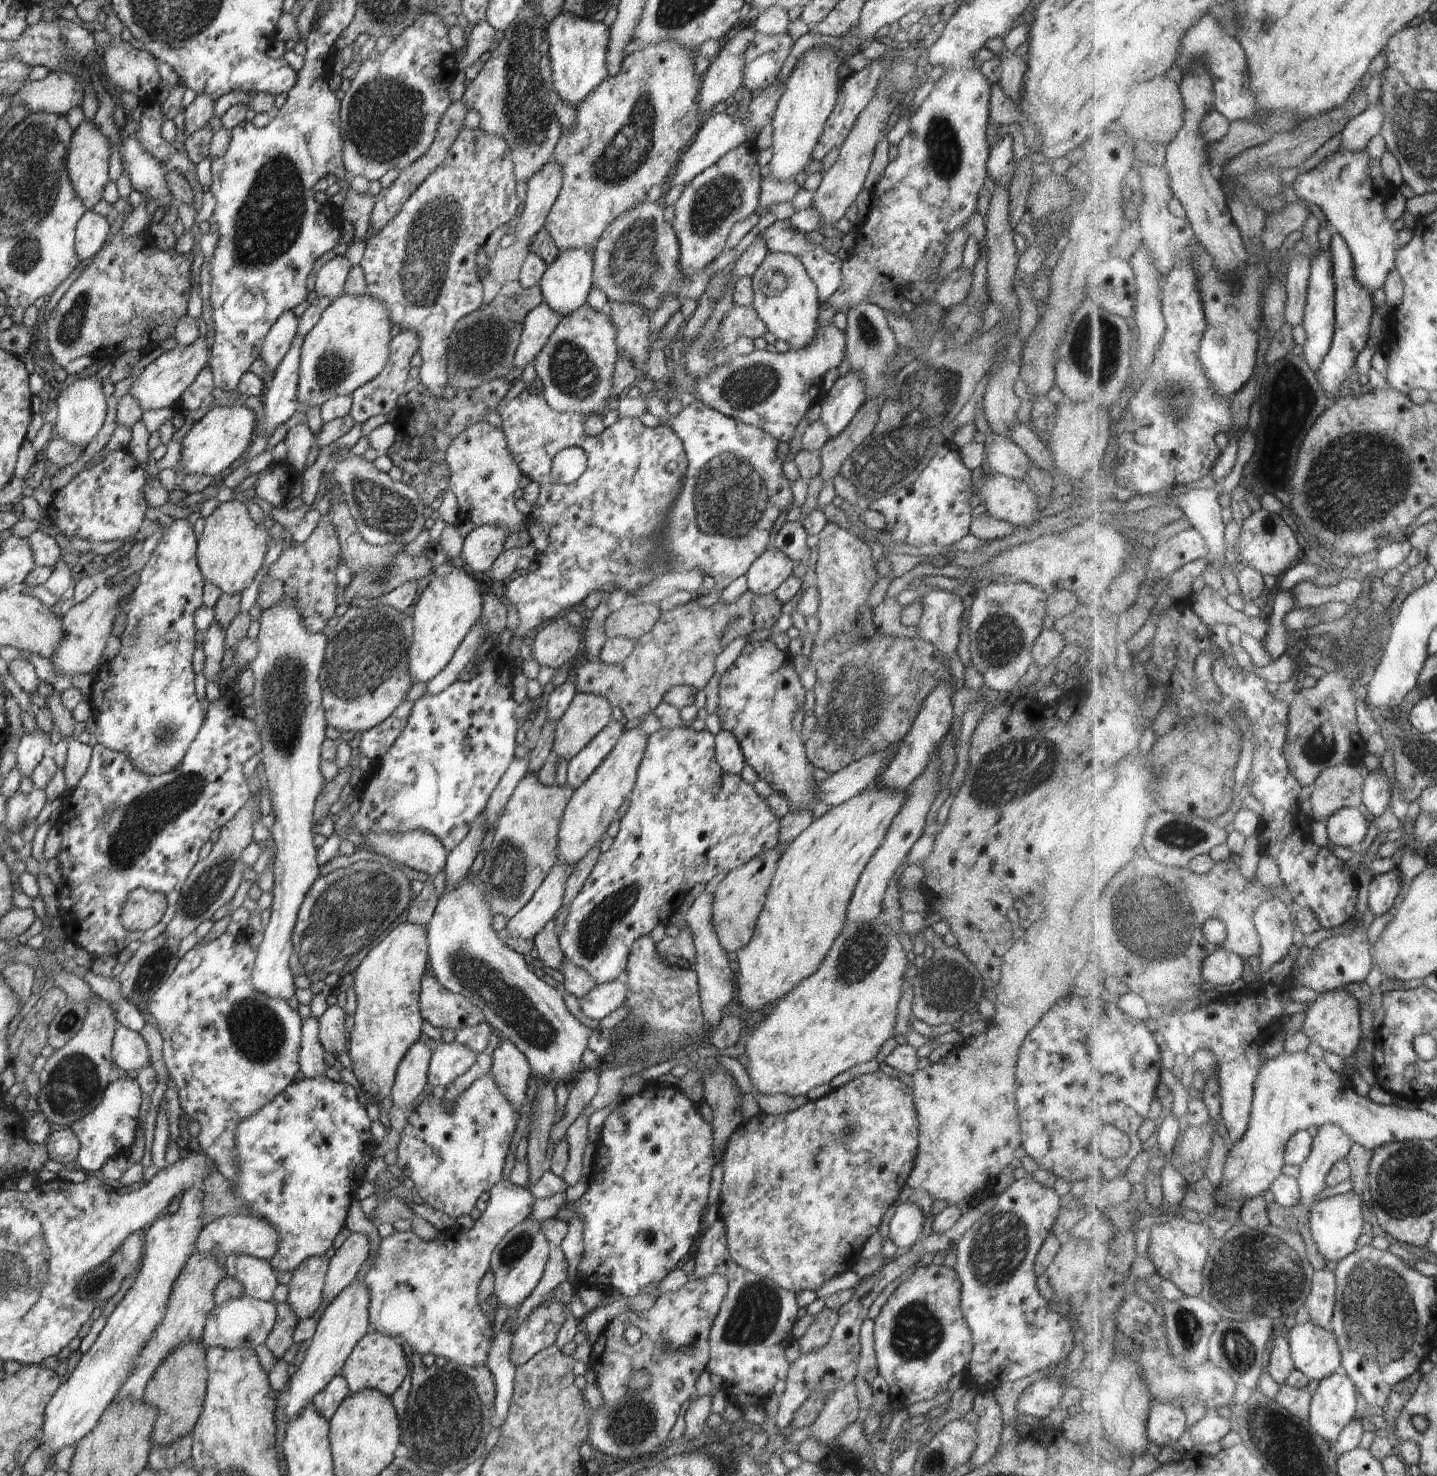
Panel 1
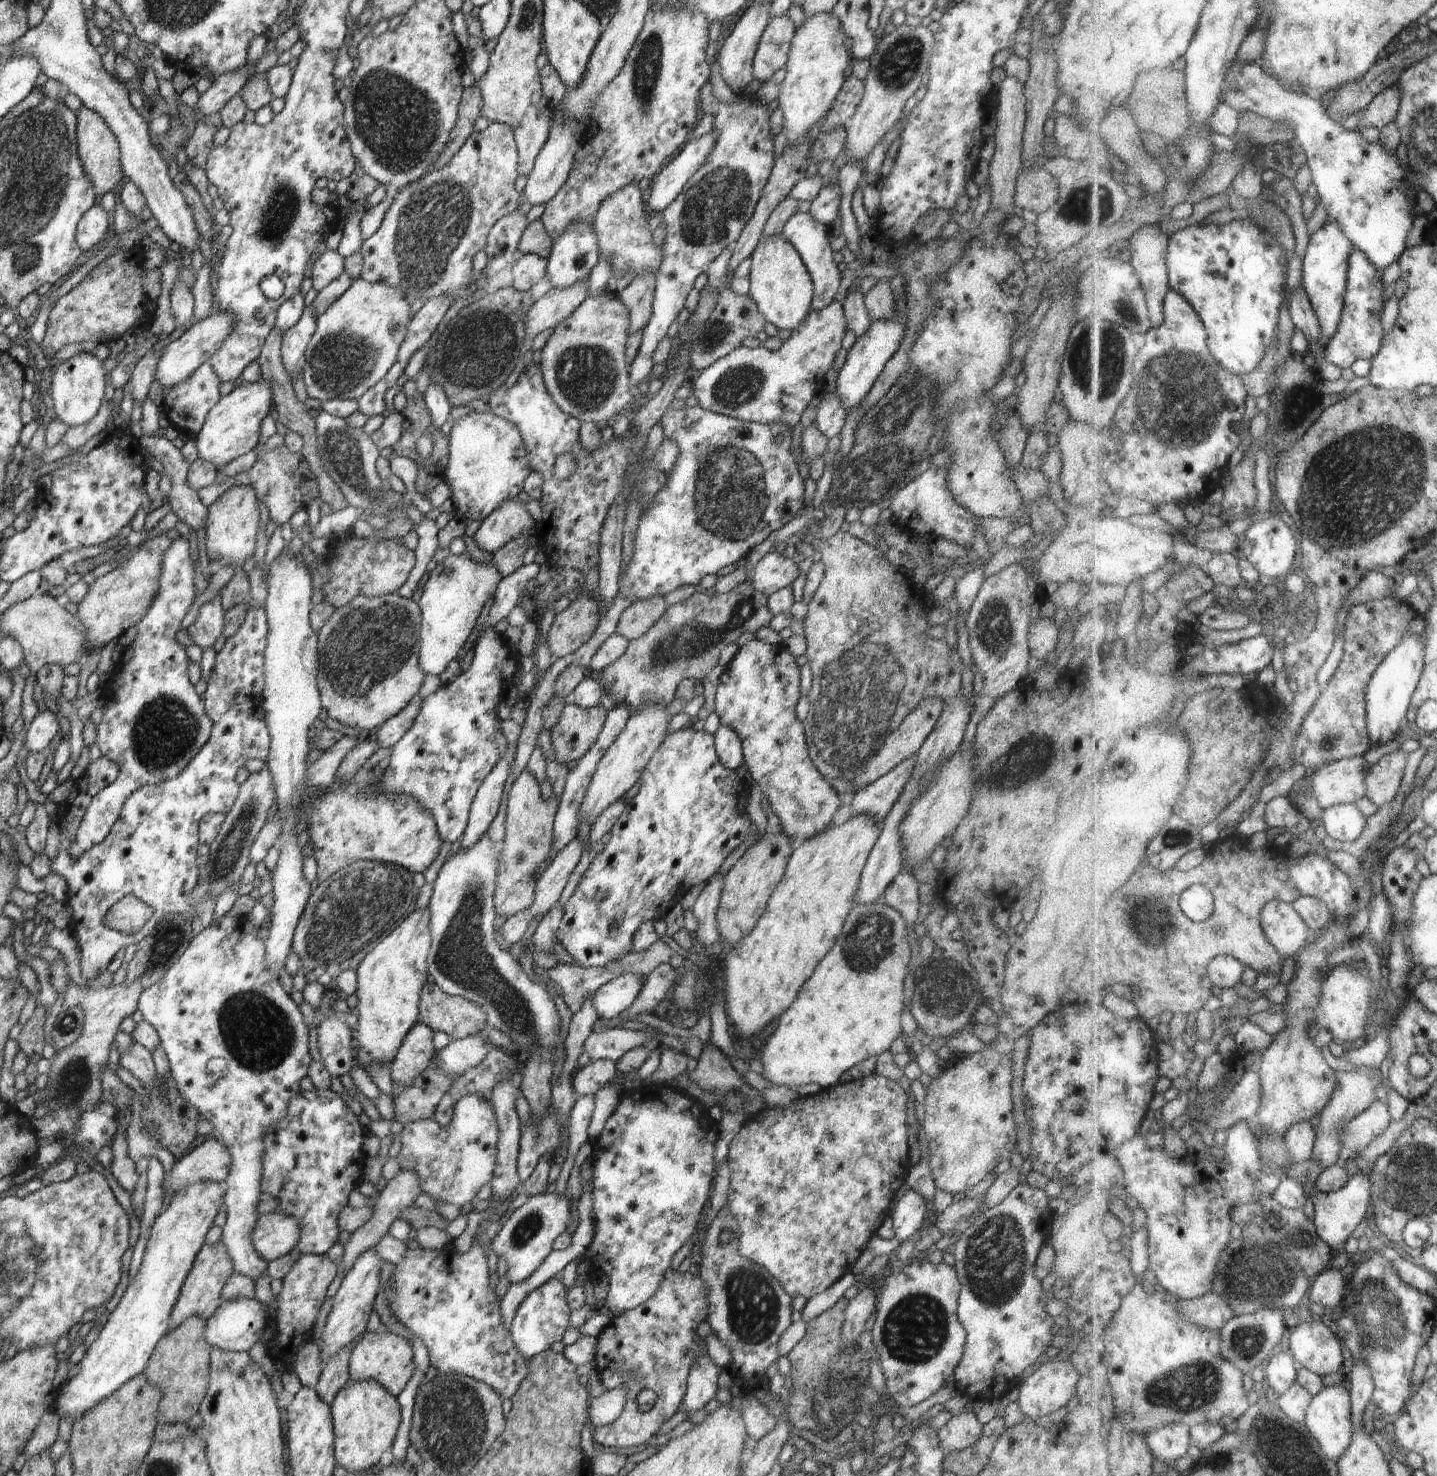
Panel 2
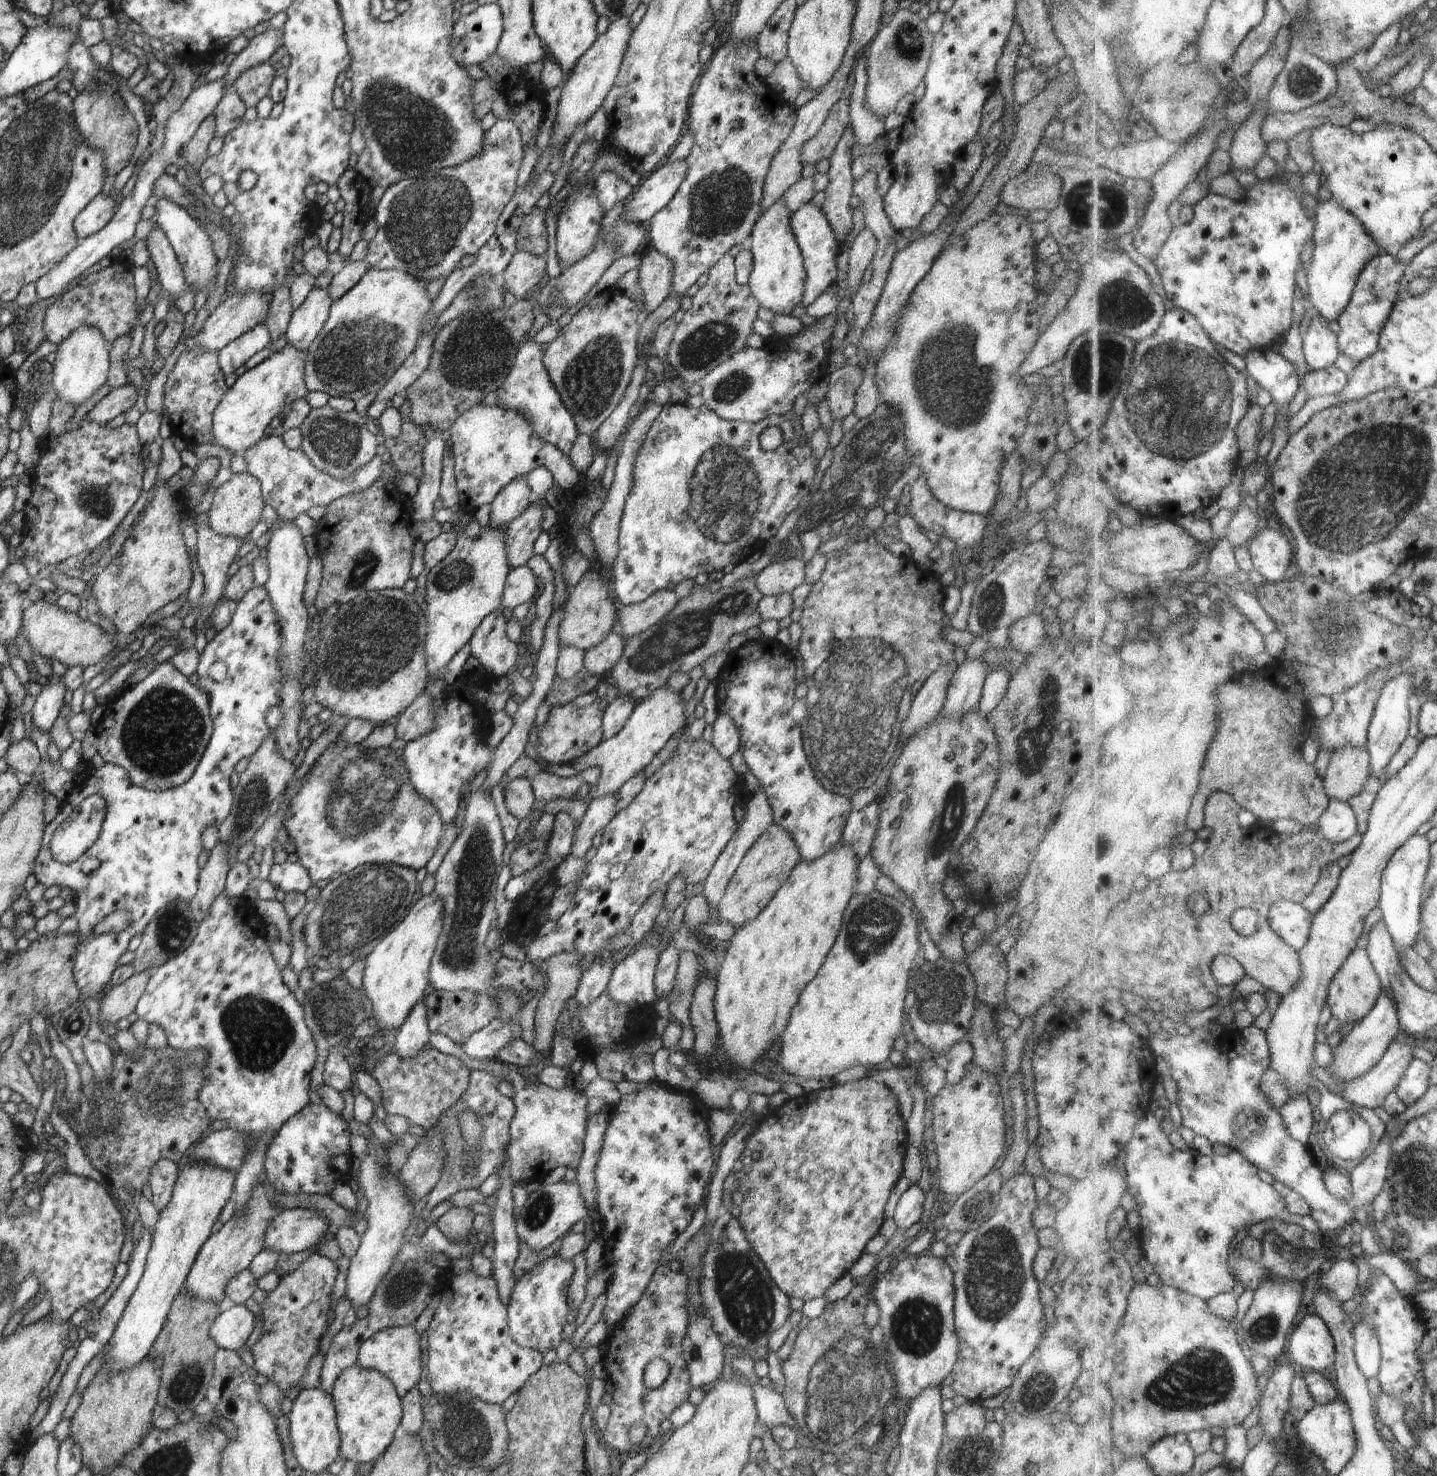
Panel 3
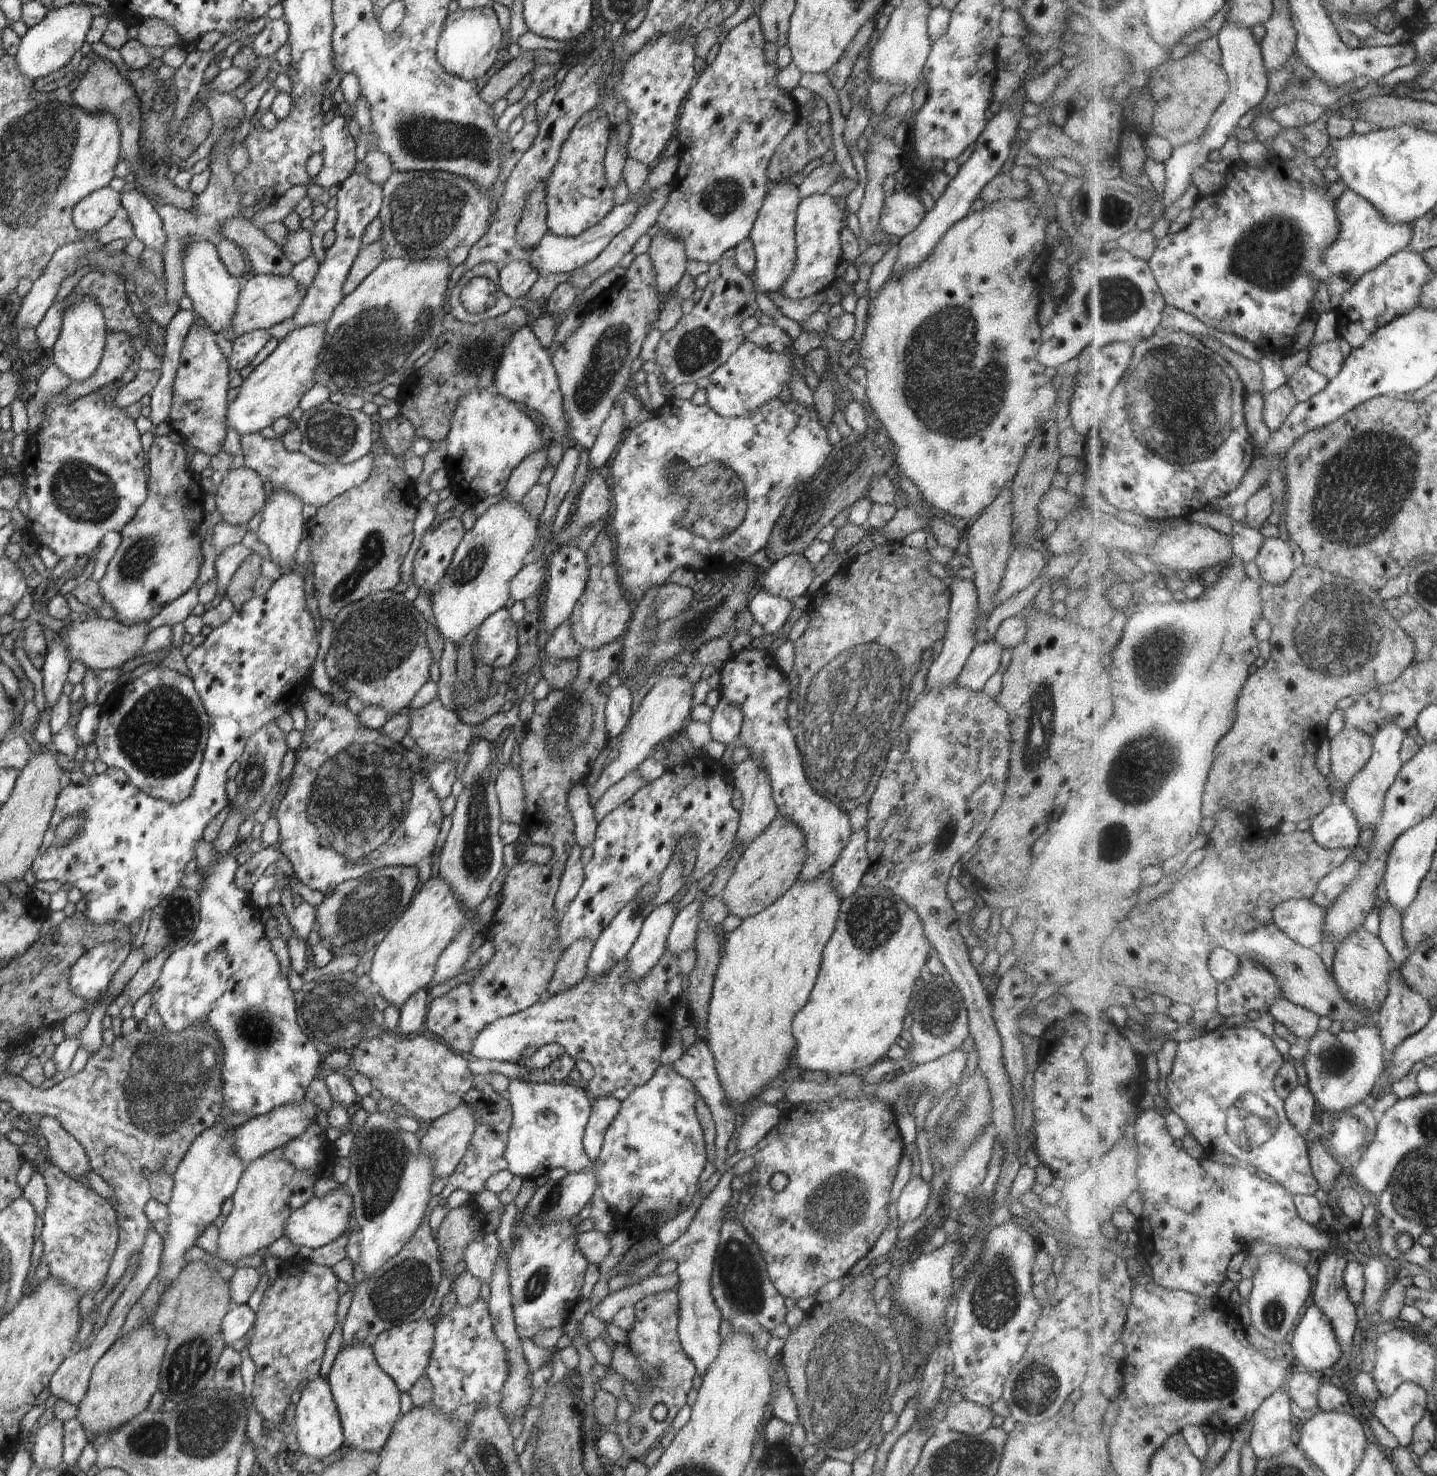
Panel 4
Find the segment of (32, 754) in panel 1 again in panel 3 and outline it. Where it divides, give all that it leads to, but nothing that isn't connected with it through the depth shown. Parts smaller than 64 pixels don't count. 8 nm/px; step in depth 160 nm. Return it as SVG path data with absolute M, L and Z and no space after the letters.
M58 675L48 676L48 684L42 688L40 695L35 698L32 708L32 723L41 732L50 732L52 724L60 716L66 688Z

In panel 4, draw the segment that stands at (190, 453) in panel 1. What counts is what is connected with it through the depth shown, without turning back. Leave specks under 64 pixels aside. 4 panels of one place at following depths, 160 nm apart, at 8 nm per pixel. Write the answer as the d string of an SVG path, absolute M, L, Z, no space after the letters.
M327 322L296 327L277 344L277 349L259 364L238 387L238 395L227 408L227 422L242 435L259 433L280 416L289 417L300 399L317 383L314 378L320 362Z

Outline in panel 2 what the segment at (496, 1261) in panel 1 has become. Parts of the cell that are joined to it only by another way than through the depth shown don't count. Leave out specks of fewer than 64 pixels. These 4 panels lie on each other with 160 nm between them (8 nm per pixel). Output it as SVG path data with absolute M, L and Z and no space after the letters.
M553 1188L545 1193L529 1197L520 1208L511 1213L508 1222L492 1240L494 1254L504 1259L508 1265L506 1276L511 1285L524 1282L532 1276L540 1264L553 1252L553 1243L570 1224L570 1204L566 1194L557 1194Z

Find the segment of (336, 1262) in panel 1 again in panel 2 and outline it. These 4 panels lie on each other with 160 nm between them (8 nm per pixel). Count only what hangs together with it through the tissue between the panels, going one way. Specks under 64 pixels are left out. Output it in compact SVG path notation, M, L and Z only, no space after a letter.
M400 1170L392 1180L389 1180L388 1184L382 1189L382 1193L378 1197L378 1200L376 1200L376 1204L372 1207L374 1210L372 1218L354 1233L350 1233L350 1239L344 1244L342 1262L337 1264L340 1272L344 1272L346 1276L348 1271L350 1271L350 1268L354 1266L356 1258L358 1258L362 1252L366 1252L367 1250L370 1250L370 1248L375 1248L380 1243L380 1240L389 1233L389 1227L392 1225L392 1222L397 1220L406 1208L413 1206L416 1196L421 1193L422 1190L420 1190L418 1178L416 1178L416 1174L412 1174L410 1170Z

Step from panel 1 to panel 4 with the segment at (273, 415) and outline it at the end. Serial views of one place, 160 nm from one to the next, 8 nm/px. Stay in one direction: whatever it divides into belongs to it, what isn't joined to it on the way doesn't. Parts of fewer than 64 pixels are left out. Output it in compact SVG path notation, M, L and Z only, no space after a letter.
M355 172L339 185L335 197L337 219L333 229L336 232L336 239L332 246L325 250L326 254L319 264L319 271L293 316L296 327L328 322L334 309L345 296L342 287L363 246L363 232L368 224L379 216L383 207L383 187L372 182L366 175Z

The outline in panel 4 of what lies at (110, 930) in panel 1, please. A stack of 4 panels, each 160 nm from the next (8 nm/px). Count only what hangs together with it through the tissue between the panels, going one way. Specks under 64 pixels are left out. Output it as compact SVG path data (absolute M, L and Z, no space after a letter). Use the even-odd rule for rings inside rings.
M296 570L292 573L284 573L280 578L272 583L272 586L267 590L267 593L261 597L252 597L244 606L240 607L240 610L235 613L225 622L222 626L213 628L210 634L206 637L204 642L196 647L194 650L188 650L186 653L185 661L188 667L188 675L191 677L194 683L195 689L198 691L199 697L203 702L204 708L207 711L210 721L209 737L207 740L207 747L203 754L203 761L199 768L197 781L192 789L191 795L185 798L182 802L176 805L171 805L165 800L155 799L148 796L144 791L136 788L131 782L126 773L120 769L113 769L108 767L107 770L101 775L92 775L90 781L86 785L66 785L58 795L56 801L56 808L53 810L50 824L45 832L42 844L32 861L31 870L34 872L34 876L37 881L39 880L56 880L58 884L72 884L72 886L78 888L84 898L86 898L87 909L83 913L89 918L89 921L96 923L97 925L105 925L106 923L120 923L126 925L129 928L132 920L136 918L142 918L142 915L146 910L151 910L169 894L172 894L173 890L182 886L182 880L187 876L184 874L184 868L186 864L193 858L193 850L195 844L202 841L203 832L206 825L223 809L226 805L230 805L228 796L226 794L226 772L228 768L240 758L242 751L244 750L246 741L260 728L266 726L269 722L276 720L279 716L284 714L284 711L289 710L294 703L297 703L305 689L310 685L309 674L312 670L312 664L318 652L319 647L319 632L316 631L314 625L314 619L310 615L308 607L306 607L306 597L304 594L304 574L300 570ZM71 812L81 812L83 815L83 823L79 828L79 831L70 839L64 846L58 846L55 843L56 829L59 827L64 819L70 816ZM112 941L100 943L84 953L71 968L69 987L87 1001L96 1001L107 992L114 973L122 966L132 945Z

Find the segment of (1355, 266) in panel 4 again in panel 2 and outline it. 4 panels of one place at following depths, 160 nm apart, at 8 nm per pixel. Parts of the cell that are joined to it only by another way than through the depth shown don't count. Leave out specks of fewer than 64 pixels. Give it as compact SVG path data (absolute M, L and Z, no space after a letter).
M1328 221L1311 238L1303 264L1303 284L1311 296L1316 312L1323 326L1325 347L1332 337L1339 332L1343 321L1343 310L1348 289L1348 272L1350 271L1350 258L1355 250L1355 244L1344 234L1343 227L1338 222Z

